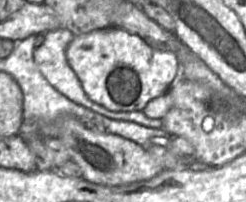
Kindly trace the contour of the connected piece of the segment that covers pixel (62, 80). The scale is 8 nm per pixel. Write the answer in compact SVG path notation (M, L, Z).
M63 27L40 34L45 34L44 42L41 44L41 46L35 48L33 59L41 73L57 91L59 91L61 94L66 96L74 103L84 106L106 118L119 121L134 122L148 128L160 129L163 127L162 119L149 118L145 115L143 111L111 111L103 107L102 105L99 105L92 101L83 90L79 78L69 65L66 58L66 49L71 41L74 39L75 35L71 31Z

